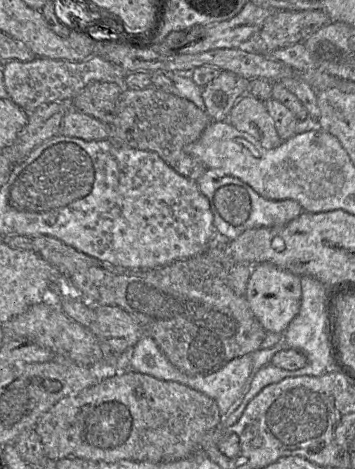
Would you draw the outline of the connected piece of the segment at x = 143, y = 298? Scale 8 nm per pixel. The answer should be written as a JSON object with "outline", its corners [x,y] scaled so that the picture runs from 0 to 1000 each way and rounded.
{"outline":[[[104,501],[87,507],[93,518],[93,535],[115,546],[124,554],[138,559],[144,565],[158,569],[169,578],[169,582],[183,593],[189,593],[189,597],[194,597],[214,614],[220,614],[220,618],[231,627],[231,633],[265,642],[265,648],[270,648],[273,652],[313,650],[346,659],[392,689],[392,693],[403,701],[403,708],[411,708],[431,721],[456,753],[476,768],[476,772],[524,800],[594,797],[623,787],[645,770],[687,759],[693,755],[710,755],[735,742],[732,738],[752,708],[715,674],[690,633],[665,629],[651,614],[645,593],[648,574],[637,571],[617,559],[586,550],[583,546],[577,546],[577,542],[563,542],[532,552],[493,557],[468,567],[434,574],[355,574],[344,569],[327,569],[310,561],[296,561],[290,557],[282,557],[279,552],[248,546],[214,533],[211,529],[183,520],[180,516],[158,510],[155,505],[144,505],[135,501]]]}

